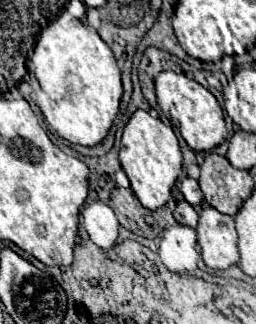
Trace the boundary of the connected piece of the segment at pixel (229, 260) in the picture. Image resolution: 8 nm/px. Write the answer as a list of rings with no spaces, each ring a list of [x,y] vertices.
[[[203,207],[197,225],[197,243],[201,245],[203,261],[209,269],[227,269],[239,263],[235,221],[229,215]]]

